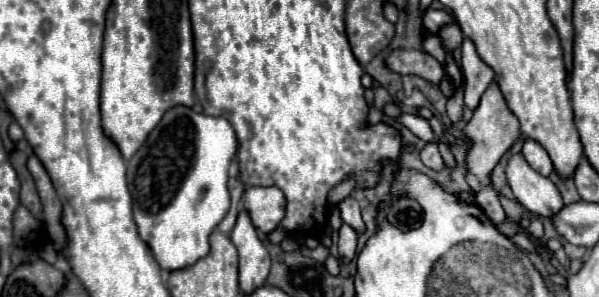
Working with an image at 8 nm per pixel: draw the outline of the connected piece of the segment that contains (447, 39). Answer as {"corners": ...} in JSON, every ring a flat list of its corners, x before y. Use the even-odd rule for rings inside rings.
{"corners":[[452,21,452,23,444,25,444,27,438,31,438,37,440,37,442,45,454,53,454,59,460,61,460,43,462,43,464,35,462,35,458,23]]}

